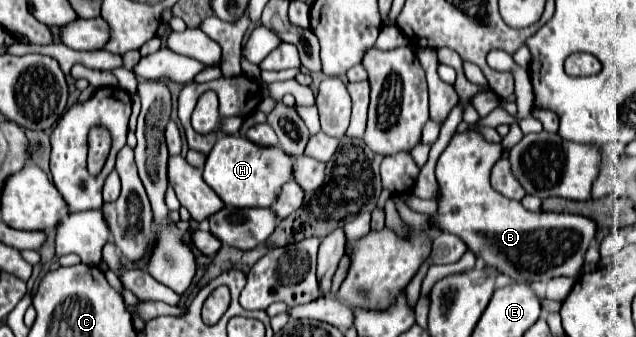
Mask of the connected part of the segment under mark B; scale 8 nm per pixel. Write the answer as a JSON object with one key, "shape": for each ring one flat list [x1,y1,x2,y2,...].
{"shape":[[481,132,455,134,435,166,441,198,439,212,431,220,439,230,459,236,487,266,499,268,501,274,517,282,547,282,555,276,577,278,589,242,595,236,593,220,579,214,533,214,521,202,497,194,491,188,489,176,501,154,501,144,487,142]]}

